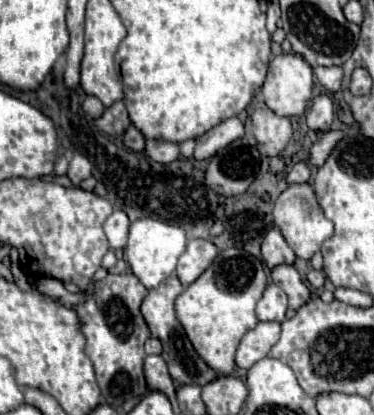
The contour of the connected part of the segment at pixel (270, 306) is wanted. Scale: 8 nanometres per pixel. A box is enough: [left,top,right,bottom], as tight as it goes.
[256,284,288,322]

